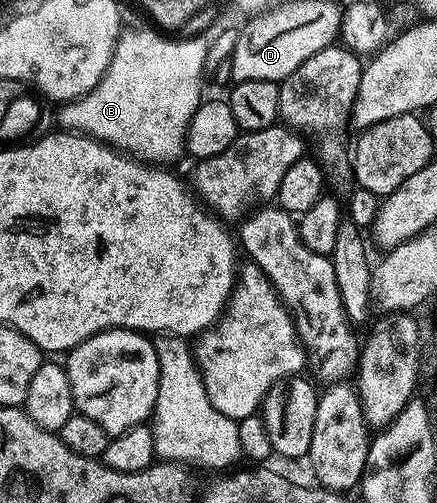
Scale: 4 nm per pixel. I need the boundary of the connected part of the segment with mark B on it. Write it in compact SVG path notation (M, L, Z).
M121 32L104 78L86 96L59 106L65 130L95 137L144 163L168 163L164 161L185 152L188 124L202 100L200 77L205 76L208 41L200 37L171 41L171 36L155 32Z

